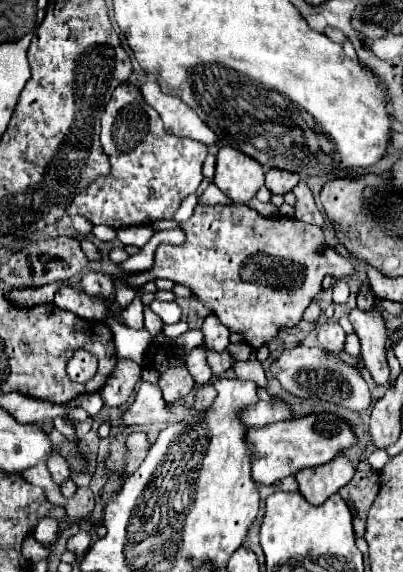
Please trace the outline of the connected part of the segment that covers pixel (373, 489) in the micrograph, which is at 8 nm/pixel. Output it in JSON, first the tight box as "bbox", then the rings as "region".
{"bbox":[340,460,378,538],"region":[[[364,460],[356,466],[354,480],[350,480],[344,488],[340,488],[340,496],[346,502],[352,502],[358,516],[354,516],[354,530],[356,538],[364,536],[364,524],[366,524],[366,514],[378,494],[378,472],[374,472]]]}

